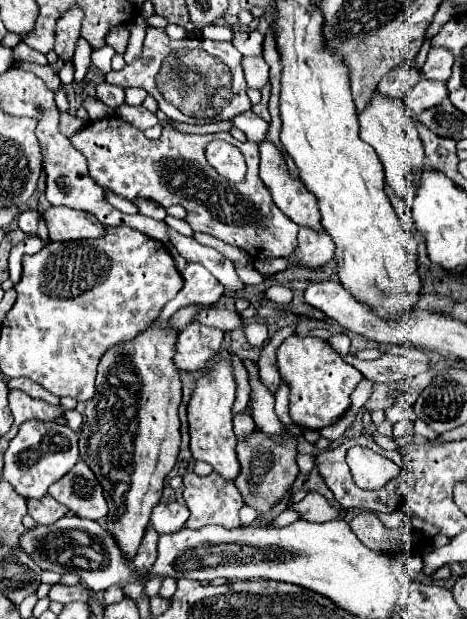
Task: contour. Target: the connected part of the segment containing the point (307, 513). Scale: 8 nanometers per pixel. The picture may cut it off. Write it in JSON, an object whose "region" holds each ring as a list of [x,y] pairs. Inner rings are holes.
{"region":[[[307,493],[305,499],[291,505],[291,509],[297,511],[299,517],[307,519],[307,521],[331,521],[331,519],[347,513],[343,509],[335,509],[333,505],[329,505],[329,501],[319,493]]]}

